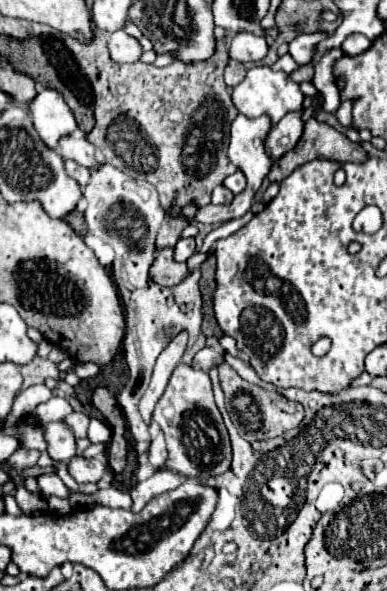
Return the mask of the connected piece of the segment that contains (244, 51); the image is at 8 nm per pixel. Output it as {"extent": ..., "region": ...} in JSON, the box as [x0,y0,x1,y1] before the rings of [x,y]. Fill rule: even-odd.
{"extent":[230,32,268,64],"region":[[[238,32],[230,42],[230,58],[242,64],[258,62],[266,56],[266,52],[268,52],[266,38],[250,32]]]}

